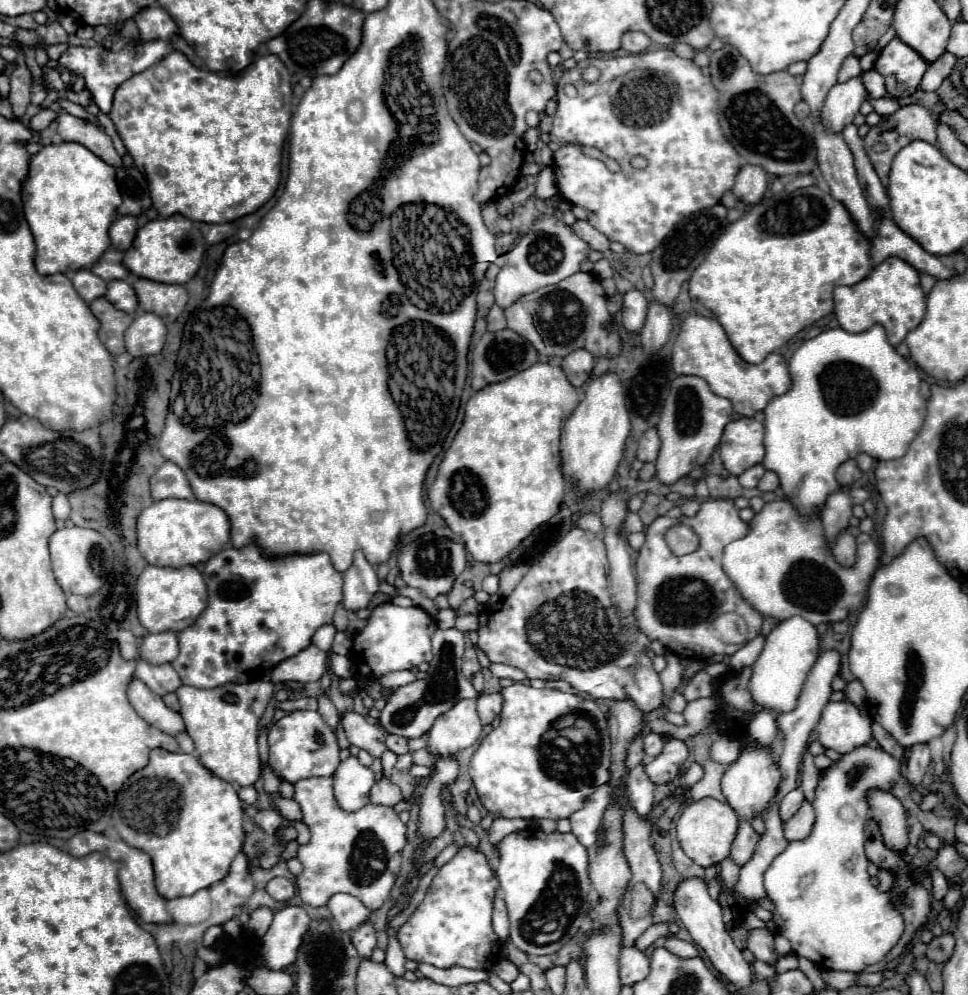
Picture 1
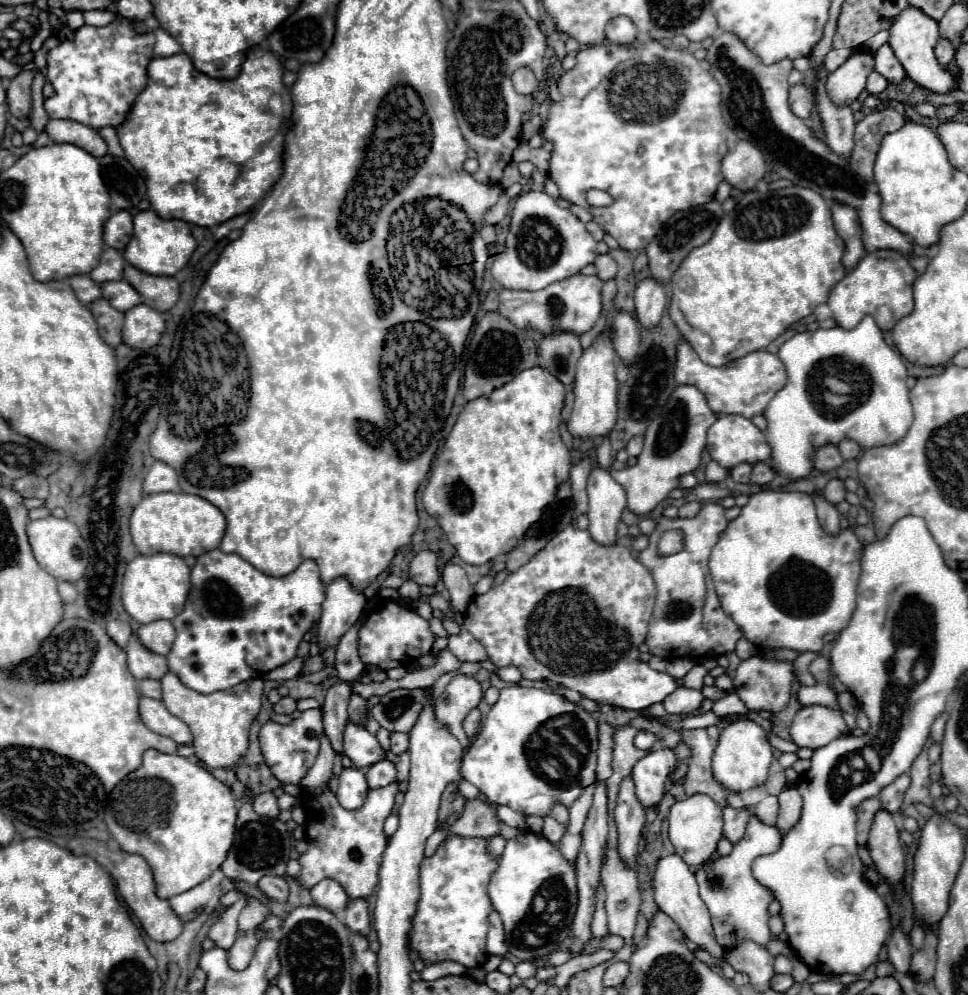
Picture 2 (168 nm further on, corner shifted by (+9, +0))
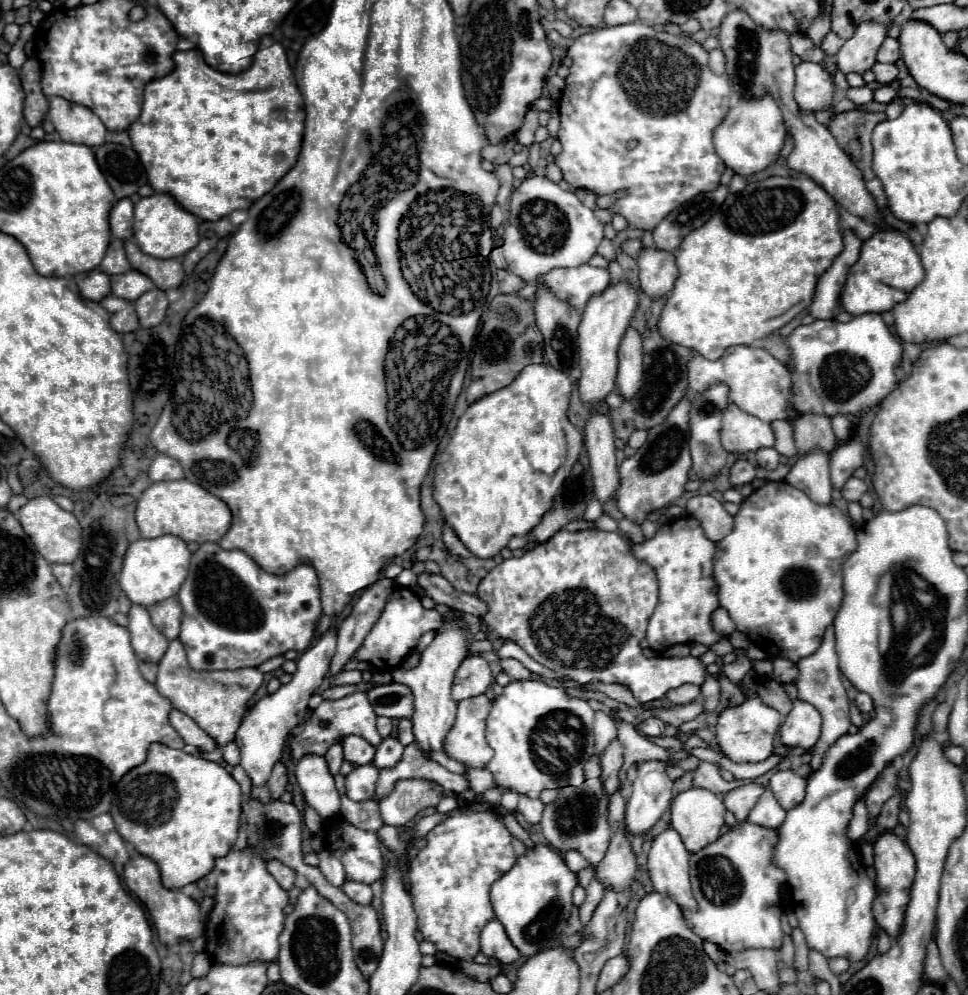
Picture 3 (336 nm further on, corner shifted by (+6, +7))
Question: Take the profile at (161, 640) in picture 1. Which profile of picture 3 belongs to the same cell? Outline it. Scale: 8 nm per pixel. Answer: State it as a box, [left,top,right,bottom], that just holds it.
[149,598,181,640]

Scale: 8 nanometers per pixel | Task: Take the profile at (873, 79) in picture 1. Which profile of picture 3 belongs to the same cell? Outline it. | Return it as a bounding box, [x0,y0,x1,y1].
[873,64,897,84]

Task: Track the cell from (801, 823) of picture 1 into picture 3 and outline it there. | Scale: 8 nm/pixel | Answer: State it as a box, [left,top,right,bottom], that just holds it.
[769,770,805,810]

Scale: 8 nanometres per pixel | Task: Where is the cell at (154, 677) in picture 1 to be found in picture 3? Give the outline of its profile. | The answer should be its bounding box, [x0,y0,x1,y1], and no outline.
[127,604,169,664]

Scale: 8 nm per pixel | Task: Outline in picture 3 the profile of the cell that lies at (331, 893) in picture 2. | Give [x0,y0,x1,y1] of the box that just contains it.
[319,850,345,886]

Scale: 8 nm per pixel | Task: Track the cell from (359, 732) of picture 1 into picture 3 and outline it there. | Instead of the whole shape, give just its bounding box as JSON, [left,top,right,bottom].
[343,736,375,764]

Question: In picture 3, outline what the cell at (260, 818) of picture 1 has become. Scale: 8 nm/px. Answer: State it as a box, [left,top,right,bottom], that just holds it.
[267,762,287,800]

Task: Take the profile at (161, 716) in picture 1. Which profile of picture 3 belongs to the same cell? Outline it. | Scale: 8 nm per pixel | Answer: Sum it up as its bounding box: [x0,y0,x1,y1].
[169,710,215,752]

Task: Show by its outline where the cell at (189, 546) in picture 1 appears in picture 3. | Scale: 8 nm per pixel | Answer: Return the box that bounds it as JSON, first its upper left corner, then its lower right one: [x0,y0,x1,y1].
[135,480,231,542]

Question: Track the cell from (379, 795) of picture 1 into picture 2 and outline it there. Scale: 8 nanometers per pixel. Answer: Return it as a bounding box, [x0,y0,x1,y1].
[366,759,396,789]

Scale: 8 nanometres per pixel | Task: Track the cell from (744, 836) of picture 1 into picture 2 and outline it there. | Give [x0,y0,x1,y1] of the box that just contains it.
[722,805,752,843]

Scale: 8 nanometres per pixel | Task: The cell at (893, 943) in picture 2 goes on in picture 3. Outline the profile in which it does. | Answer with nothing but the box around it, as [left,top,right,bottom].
[873,830,915,938]

